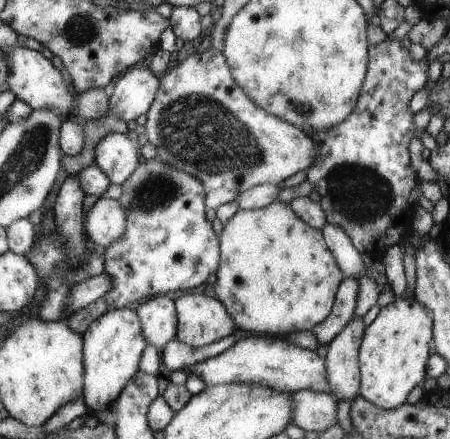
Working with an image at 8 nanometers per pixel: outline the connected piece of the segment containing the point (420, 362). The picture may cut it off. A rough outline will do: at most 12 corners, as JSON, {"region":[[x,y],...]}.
{"region":[[415,298],[380,310],[360,341],[359,395],[402,406],[434,348]]}

